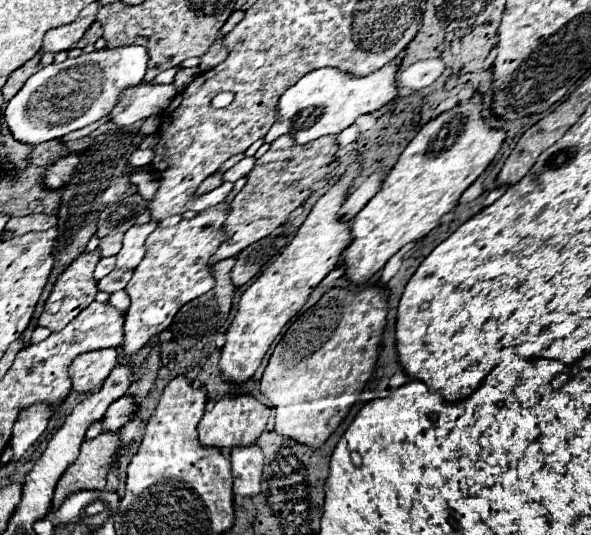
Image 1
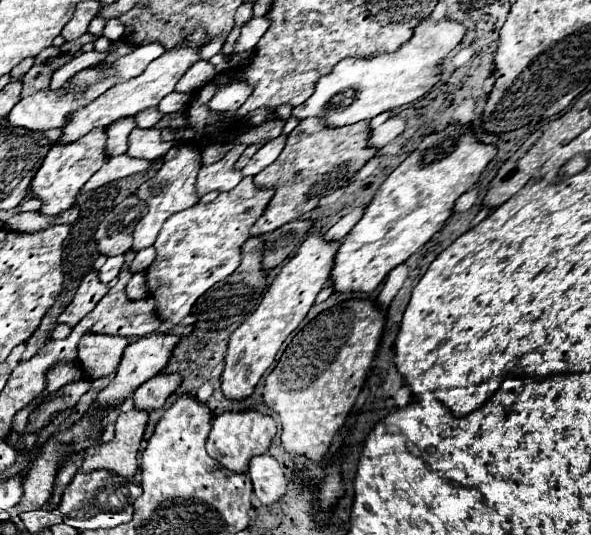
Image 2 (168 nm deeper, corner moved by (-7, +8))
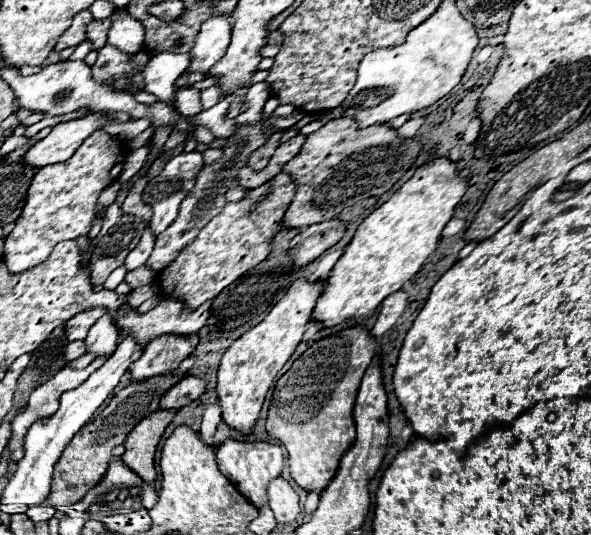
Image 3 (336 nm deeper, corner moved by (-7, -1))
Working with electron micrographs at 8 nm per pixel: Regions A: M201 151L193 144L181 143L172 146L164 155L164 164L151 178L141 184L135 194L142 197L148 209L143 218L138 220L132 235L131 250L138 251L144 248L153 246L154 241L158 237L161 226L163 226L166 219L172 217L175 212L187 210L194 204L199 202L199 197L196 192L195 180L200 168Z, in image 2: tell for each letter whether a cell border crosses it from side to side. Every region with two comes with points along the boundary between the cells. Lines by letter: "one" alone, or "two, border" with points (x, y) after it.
A: one

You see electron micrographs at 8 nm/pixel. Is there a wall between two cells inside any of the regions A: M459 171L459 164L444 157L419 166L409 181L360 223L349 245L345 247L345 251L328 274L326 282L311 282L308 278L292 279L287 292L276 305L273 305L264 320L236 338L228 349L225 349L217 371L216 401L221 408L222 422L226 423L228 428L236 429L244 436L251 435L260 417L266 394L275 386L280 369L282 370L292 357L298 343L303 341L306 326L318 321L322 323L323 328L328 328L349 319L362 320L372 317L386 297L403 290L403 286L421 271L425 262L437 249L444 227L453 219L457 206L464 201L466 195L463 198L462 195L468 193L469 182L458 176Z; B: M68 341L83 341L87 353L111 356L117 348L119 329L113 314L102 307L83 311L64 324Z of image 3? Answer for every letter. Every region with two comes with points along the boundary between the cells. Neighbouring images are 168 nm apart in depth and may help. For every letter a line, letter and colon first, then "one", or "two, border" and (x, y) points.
A: two, border (325, 282), (311, 312), (311, 321)
B: two, border (106, 311), (87, 330), (84, 341)

